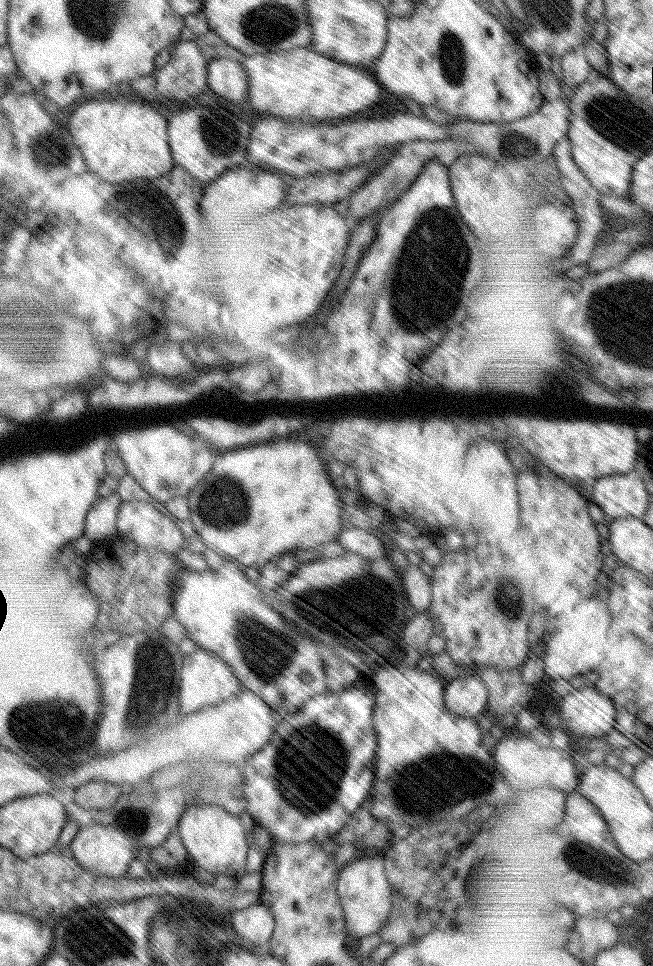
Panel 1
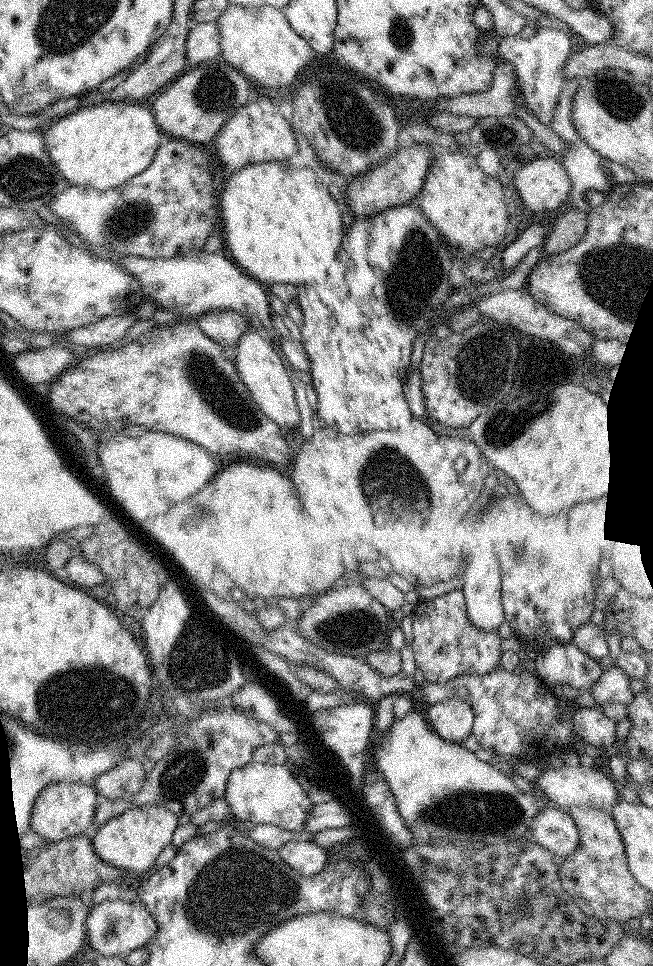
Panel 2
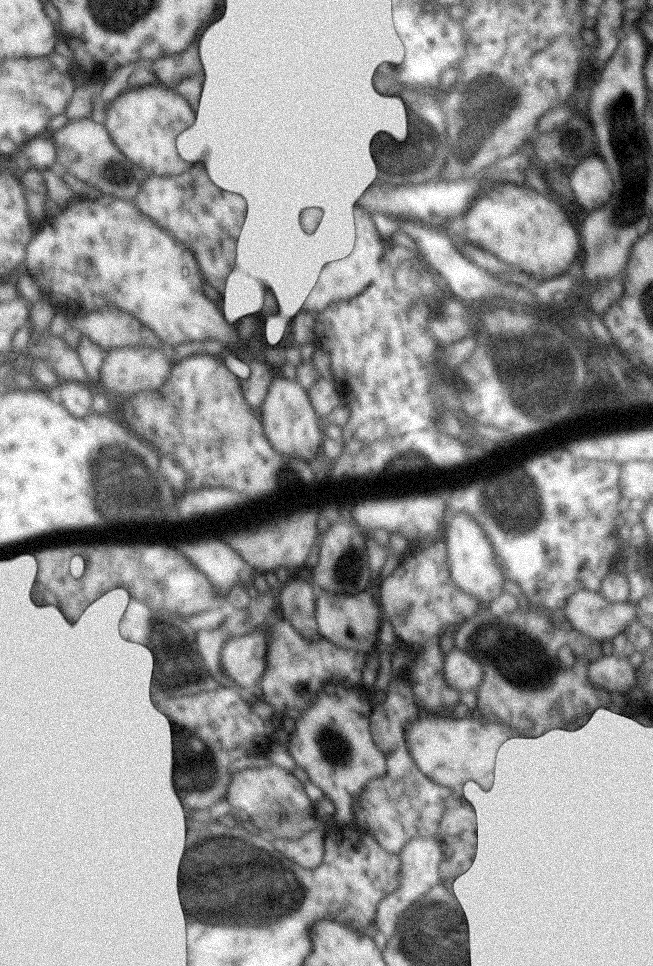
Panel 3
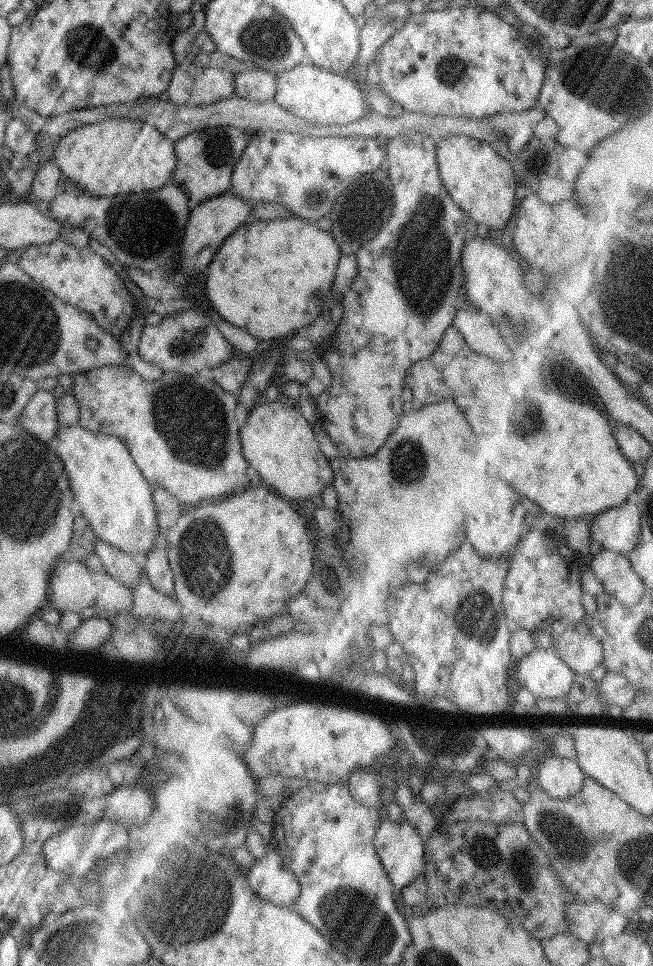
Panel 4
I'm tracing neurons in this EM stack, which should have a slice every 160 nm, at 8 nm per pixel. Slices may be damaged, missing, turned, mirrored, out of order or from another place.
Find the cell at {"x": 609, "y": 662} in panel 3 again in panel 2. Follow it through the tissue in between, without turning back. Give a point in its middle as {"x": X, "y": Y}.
{"x": 592, "y": 725}

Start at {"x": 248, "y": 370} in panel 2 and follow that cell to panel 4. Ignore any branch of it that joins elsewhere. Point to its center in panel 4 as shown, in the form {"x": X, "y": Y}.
{"x": 283, "y": 448}

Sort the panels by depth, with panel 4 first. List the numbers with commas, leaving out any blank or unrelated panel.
4, 1, 2, 3

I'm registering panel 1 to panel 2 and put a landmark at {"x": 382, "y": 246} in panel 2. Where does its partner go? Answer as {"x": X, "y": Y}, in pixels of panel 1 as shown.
{"x": 407, "y": 238}

